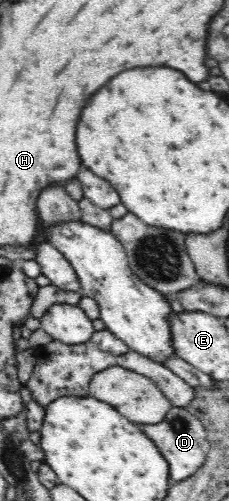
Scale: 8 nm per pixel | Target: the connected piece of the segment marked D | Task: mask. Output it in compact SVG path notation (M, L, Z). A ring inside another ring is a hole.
M172 406L163 421L151 425L145 424L143 433L153 440L169 462L169 477L172 483L191 477L205 463L210 448L207 428L186 407Z

